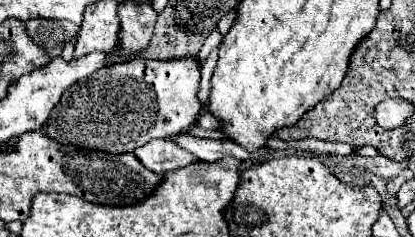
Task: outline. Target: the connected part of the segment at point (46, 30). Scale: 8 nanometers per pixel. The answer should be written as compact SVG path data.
M27 21L27 31L29 31L29 37L41 45L43 49L47 49L53 57L61 57L61 45L69 43L77 31L79 31L79 25L73 25L73 23L67 23L67 27L63 25L47 25L47 21Z

